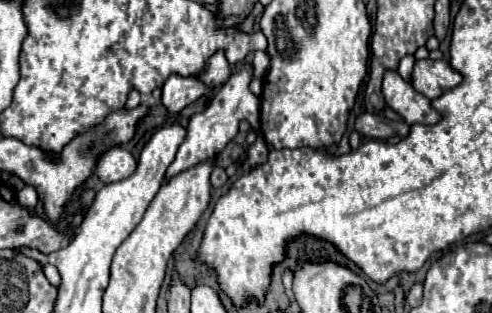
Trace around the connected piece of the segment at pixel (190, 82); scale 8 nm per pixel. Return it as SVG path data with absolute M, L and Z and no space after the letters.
M171 75L163 85L163 105L169 113L179 113L183 107L207 93L207 87L197 77Z

